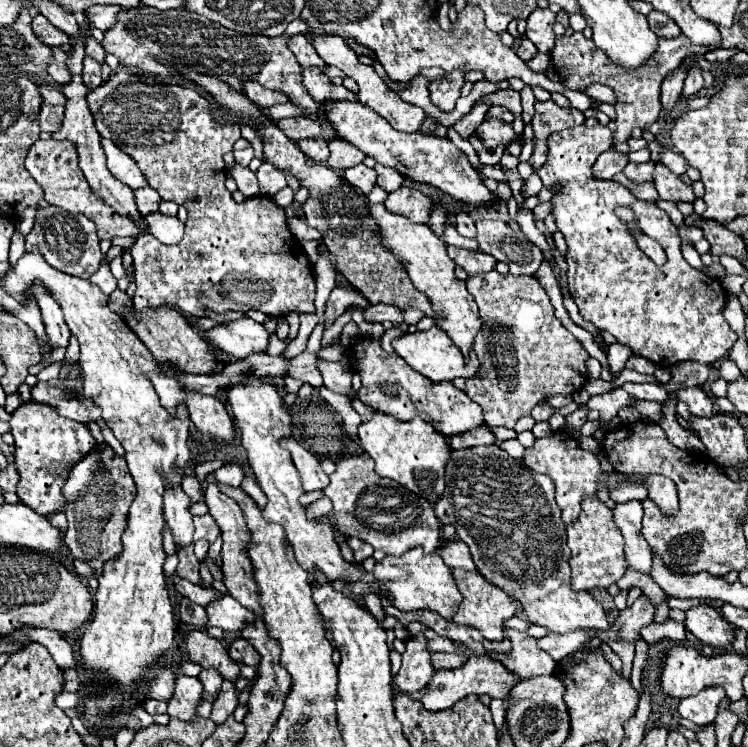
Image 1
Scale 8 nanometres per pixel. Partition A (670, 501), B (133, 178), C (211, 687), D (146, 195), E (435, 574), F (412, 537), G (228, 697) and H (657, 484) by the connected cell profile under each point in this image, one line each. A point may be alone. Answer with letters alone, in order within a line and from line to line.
A H
B
C
D
E
F
G

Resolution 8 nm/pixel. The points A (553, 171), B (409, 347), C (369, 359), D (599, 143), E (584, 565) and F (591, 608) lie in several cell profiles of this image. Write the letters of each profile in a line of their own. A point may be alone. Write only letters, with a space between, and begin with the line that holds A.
A D
B
C
E
F

